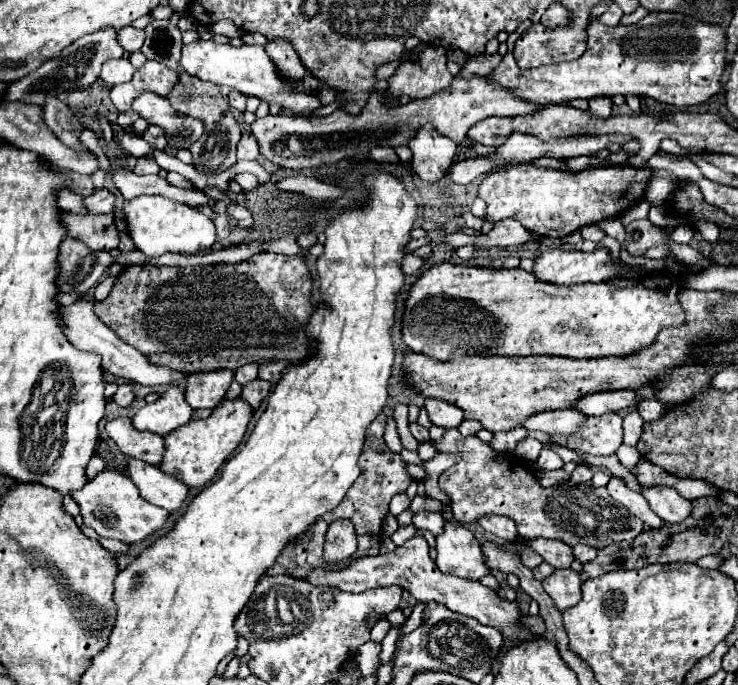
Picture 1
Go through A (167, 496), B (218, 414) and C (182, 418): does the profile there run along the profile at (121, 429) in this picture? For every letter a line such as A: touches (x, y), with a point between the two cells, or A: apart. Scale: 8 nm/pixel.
A: touches (142, 461)
B: touches (162, 452)
C: touches (143, 431)

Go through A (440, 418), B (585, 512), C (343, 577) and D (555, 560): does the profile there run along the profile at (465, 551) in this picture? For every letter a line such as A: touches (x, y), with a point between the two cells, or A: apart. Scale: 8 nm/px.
A: apart
B: touches (460, 522)
C: touches (454, 575)
D: apart

